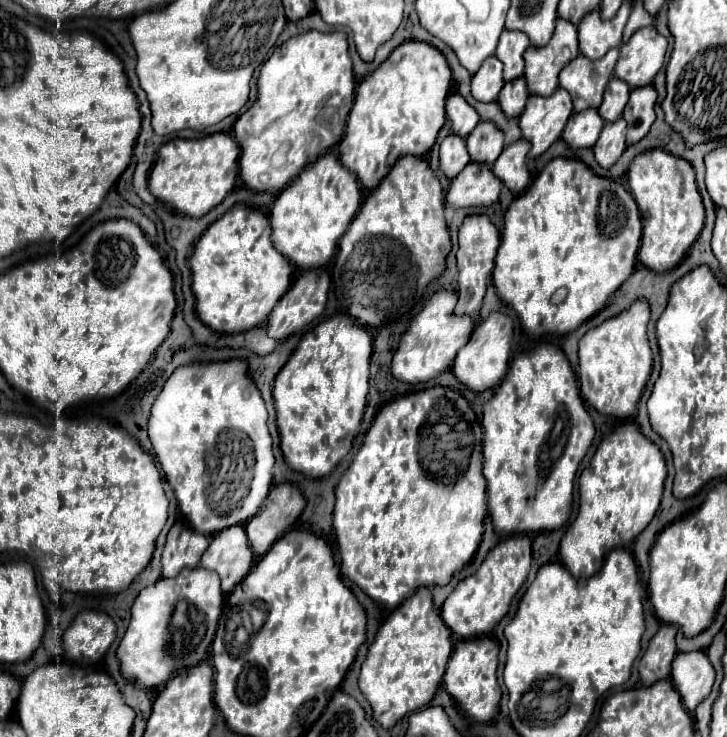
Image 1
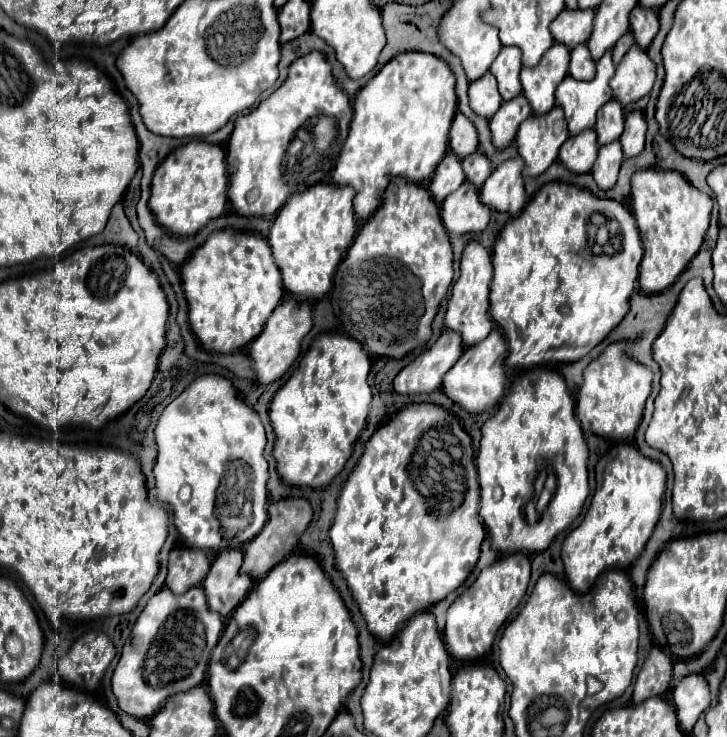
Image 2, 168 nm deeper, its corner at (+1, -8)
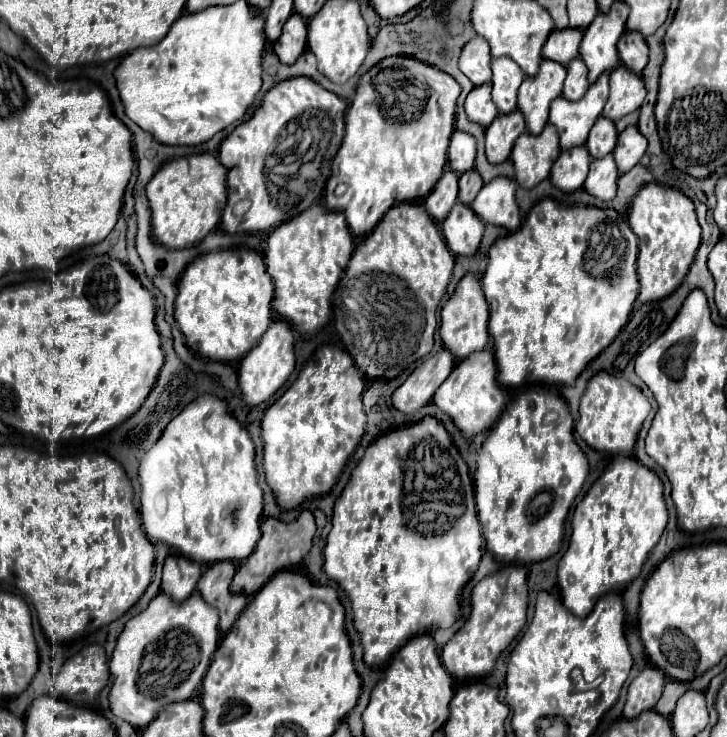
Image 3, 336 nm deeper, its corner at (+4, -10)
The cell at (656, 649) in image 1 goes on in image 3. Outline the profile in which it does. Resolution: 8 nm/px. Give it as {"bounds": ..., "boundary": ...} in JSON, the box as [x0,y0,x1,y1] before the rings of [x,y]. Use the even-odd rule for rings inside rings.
{"bounds":[623,667,665,719],"boundary":[[[645,667],[629,685],[627,689],[627,703],[623,707],[625,719],[635,719],[643,711],[653,709],[659,701],[665,685],[665,675],[655,667]]]}

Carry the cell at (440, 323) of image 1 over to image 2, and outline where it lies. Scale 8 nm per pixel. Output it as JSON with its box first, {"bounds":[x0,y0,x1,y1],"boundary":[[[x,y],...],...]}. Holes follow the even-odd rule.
{"bounds":[394,329,462,395],"boundary":[[[444,329],[434,345],[430,345],[426,351],[414,357],[394,377],[394,391],[400,395],[438,391],[442,387],[444,375],[460,359],[462,351],[462,337],[452,329]]]}

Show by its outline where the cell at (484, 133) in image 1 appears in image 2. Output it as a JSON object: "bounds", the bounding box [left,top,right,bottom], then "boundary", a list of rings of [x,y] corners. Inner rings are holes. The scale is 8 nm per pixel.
{"bounds":[462,149,492,187],"boundary":[[[476,149],[474,153],[466,155],[462,159],[462,167],[464,167],[464,173],[466,173],[466,179],[478,187],[484,185],[484,181],[488,179],[488,175],[492,173],[492,163],[490,159],[486,157],[484,151]]]}

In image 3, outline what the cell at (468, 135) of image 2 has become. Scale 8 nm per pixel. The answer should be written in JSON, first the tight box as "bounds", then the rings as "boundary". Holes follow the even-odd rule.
{"bounds":[449,131,475,175],"boundary":[[[455,131],[449,143],[449,167],[457,175],[471,171],[475,167],[475,153],[475,139],[469,133]]]}

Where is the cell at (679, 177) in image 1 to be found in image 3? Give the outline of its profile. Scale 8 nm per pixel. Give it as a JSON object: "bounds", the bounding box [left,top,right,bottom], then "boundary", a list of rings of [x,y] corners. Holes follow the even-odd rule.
{"bounds":[629,183,701,303],"boundary":[[[649,183],[641,187],[641,191],[631,203],[629,225],[639,239],[639,303],[661,301],[681,285],[681,281],[689,273],[695,251],[699,249],[701,227],[697,223],[695,205],[677,189],[659,183]]]}

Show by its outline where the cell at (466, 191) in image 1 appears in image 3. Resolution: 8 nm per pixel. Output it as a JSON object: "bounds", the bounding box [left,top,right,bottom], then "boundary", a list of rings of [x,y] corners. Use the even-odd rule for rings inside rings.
{"bounds":[441,203,485,255],"boundary":[[[457,203],[449,217],[441,223],[441,231],[445,237],[445,243],[453,255],[475,255],[483,237],[485,225],[473,211]]]}

